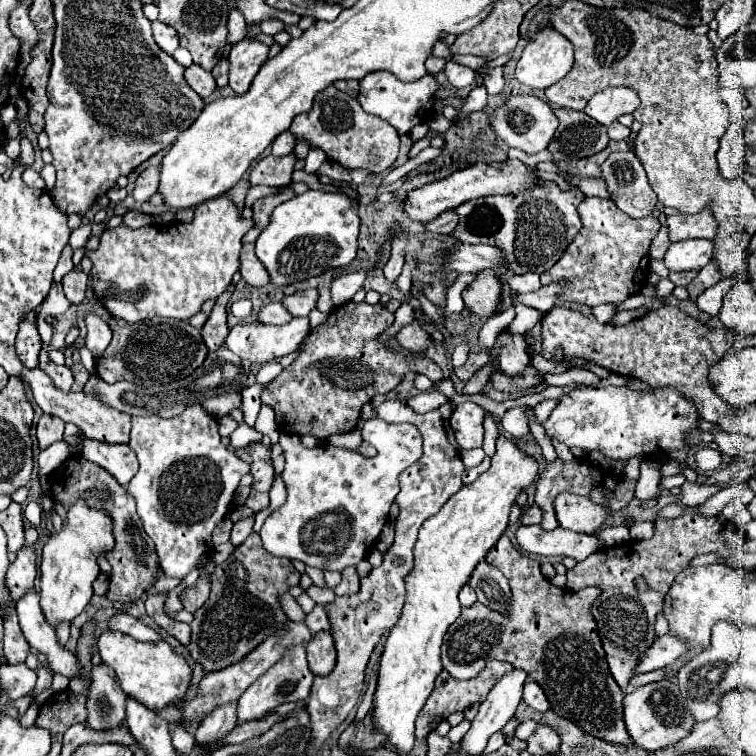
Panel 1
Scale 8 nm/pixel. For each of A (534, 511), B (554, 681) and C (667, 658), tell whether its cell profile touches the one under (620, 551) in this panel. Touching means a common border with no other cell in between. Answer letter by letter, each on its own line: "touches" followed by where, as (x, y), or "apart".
A: apart
B: touches (598, 631)
C: touches (643, 655)

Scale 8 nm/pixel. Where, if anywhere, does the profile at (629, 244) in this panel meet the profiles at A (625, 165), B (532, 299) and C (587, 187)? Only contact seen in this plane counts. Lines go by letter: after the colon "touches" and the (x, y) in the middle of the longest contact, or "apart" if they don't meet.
A: touches (626, 213)
B: touches (557, 281)
C: touches (598, 196)

